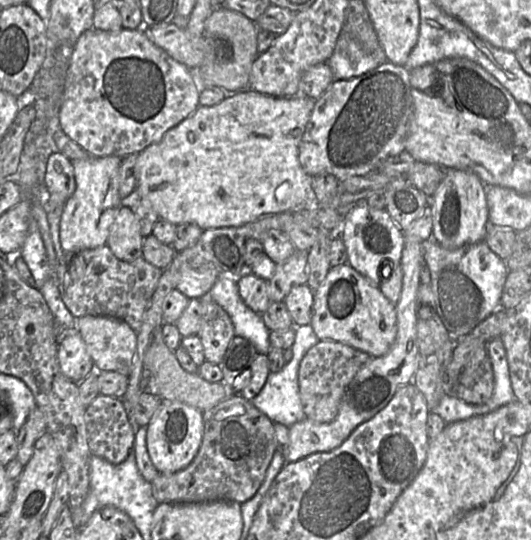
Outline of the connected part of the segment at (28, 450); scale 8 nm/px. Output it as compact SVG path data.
M36 407L17 432L18 452L16 459L23 466L27 465L32 457L36 441L46 432L47 424L45 416L43 412Z

